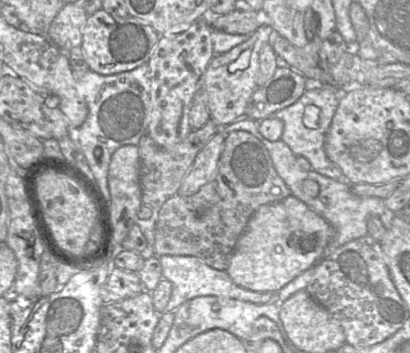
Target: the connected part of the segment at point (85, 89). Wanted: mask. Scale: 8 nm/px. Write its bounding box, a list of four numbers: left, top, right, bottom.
[69,63,152,200]

